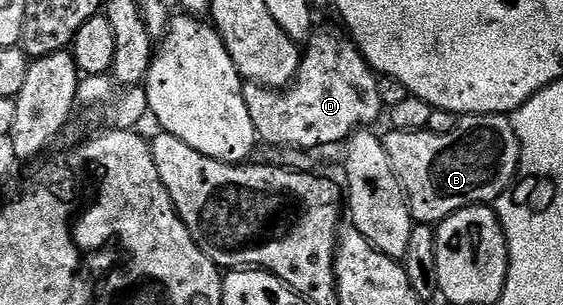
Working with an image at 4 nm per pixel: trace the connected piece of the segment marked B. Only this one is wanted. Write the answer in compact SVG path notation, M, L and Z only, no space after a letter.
M466 115L458 122L456 132L452 135L431 133L427 129L393 129L390 132L383 139L387 157L395 169L397 180L405 189L409 210L413 212L417 223L437 225L464 207L496 204L497 198L517 178L517 169L521 166L519 137L515 137L513 120L509 115Z

